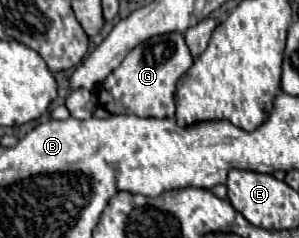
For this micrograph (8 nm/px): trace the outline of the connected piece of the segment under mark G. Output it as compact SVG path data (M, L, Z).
M180 32L148 38L146 42L132 48L122 64L102 82L98 90L98 104L110 114L168 118L168 114L174 114L174 86L192 64L194 58L188 46L184 46L184 36Z

